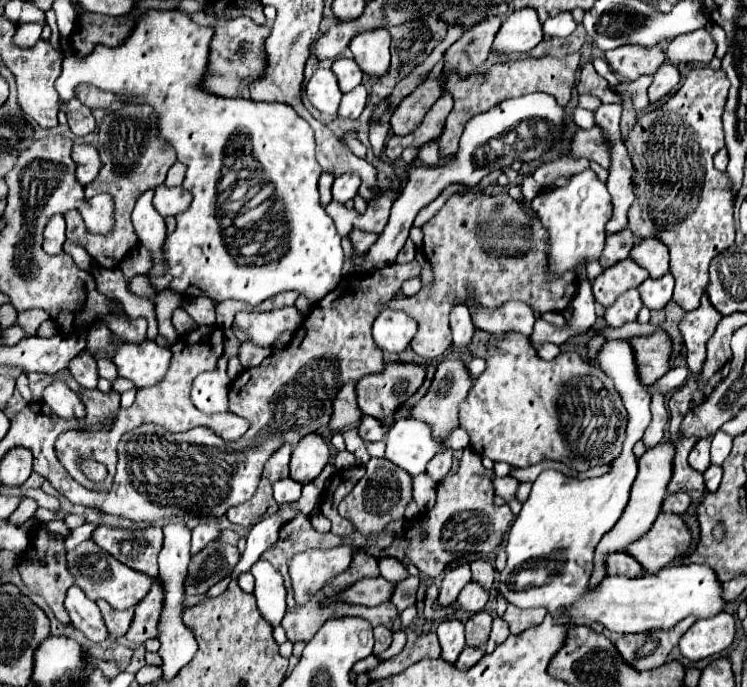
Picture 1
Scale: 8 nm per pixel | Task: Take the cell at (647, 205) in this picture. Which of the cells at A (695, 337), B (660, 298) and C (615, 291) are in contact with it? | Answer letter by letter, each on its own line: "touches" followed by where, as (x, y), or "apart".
A: touches (697, 307)
B: touches (674, 284)
C: apart

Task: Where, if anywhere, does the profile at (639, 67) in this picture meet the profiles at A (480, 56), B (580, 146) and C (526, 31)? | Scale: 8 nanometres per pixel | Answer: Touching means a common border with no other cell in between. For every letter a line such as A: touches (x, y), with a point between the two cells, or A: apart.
A: apart
B: apart
C: apart

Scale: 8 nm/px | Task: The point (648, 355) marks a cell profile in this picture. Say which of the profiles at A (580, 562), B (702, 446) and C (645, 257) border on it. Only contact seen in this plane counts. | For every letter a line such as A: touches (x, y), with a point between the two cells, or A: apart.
A: touches (636, 368)
B: apart
C: apart

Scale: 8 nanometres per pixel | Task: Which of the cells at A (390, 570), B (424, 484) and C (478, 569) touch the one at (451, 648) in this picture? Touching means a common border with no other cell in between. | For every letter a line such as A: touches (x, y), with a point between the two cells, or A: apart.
A: apart
B: apart
C: apart

